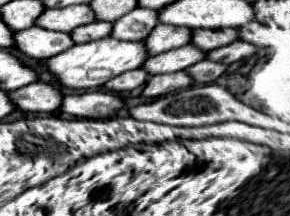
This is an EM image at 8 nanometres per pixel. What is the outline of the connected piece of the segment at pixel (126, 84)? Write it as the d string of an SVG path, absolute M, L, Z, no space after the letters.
M140 68L140 70L130 70L112 78L112 82L106 82L104 88L114 90L114 92L126 92L126 90L142 88L148 80L150 80L150 74L144 68Z

